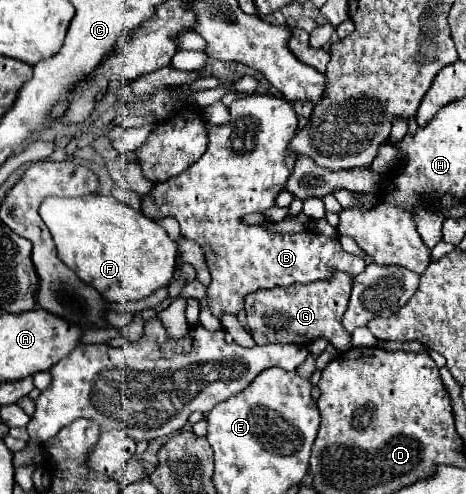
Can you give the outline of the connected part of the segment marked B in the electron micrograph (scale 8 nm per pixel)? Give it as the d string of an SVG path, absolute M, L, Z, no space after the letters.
M247 96L243 100L235 100L229 106L231 122L227 126L213 126L205 122L205 130L209 134L209 146L205 154L189 166L189 170L179 176L169 178L163 184L155 184L147 196L141 198L143 214L153 220L161 220L173 216L181 224L181 236L197 242L203 248L207 268L211 272L211 284L207 286L207 304L215 318L225 314L237 316L243 310L243 300L249 292L257 292L261 288L269 290L275 286L289 286L295 282L307 284L315 280L329 280L335 272L345 272L349 276L357 276L365 270L365 260L359 256L347 254L339 240L333 236L321 236L315 232L301 234L285 234L285 232L269 232L265 226L251 226L243 222L243 216L253 212L265 212L275 206L277 194L285 188L285 180L293 172L295 156L287 150L289 140L297 132L297 116L291 102L275 96Z

